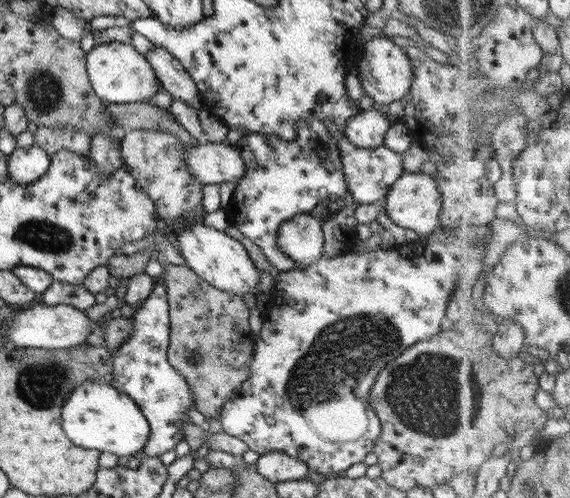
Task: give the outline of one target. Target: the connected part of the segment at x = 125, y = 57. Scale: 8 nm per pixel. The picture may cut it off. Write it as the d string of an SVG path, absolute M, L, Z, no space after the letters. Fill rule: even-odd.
M116 41L95 44L85 54L85 70L94 94L102 102L123 104L146 101L149 103L149 99L160 92L160 81L155 77L145 56L138 53L131 44Z

